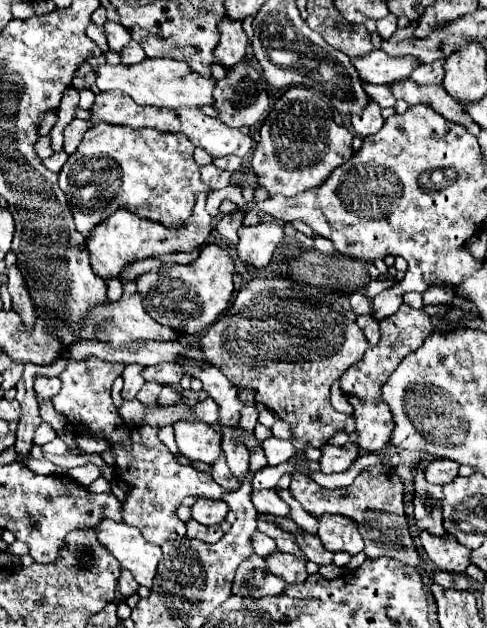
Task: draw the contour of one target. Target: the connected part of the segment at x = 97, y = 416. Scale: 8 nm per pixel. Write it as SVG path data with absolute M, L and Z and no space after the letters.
M98 357L68 361L66 369L60 373L62 389L56 397L52 397L52 403L54 409L74 427L82 425L92 433L100 433L108 441L116 455L116 475L130 487L126 501L122 503L124 523L138 527L140 533L154 545L162 545L164 541L180 541L186 537L186 527L176 515L182 499L188 496L220 499L228 491L216 485L210 474L198 471L192 465L178 463L168 447L158 439L160 427L122 425L122 417L112 403L110 389L124 367L124 363L108 363Z

